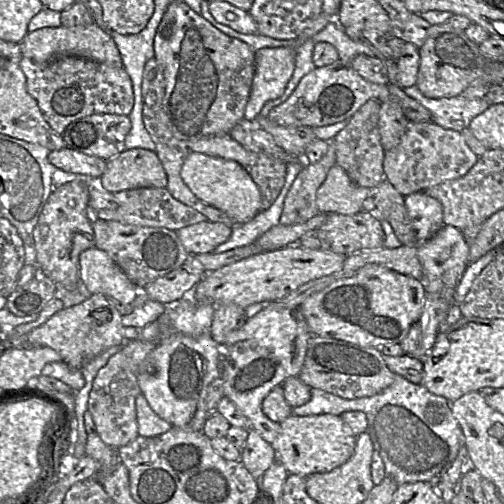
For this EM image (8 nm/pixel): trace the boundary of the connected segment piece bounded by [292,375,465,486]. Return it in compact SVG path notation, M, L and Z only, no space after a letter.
M396 375L389 387L370 397L345 399L319 389L312 392L311 399L306 404L292 408L292 415L341 416L349 411L362 411L367 416L367 432L374 450L379 452L383 459L387 477L399 486L420 481L435 484L440 481L442 473L465 445L465 436L453 414L452 403L442 396L431 393L423 385L414 384Z

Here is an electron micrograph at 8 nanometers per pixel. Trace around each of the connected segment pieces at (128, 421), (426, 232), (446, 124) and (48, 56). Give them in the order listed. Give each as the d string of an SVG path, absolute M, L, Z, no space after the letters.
M173 334L163 336L159 341L126 340L121 350L111 356L95 376L87 402L87 410L92 415L96 433L106 445L113 449L127 445L139 435L135 406L136 397L142 393L137 380L139 368L151 351L171 335Z
M424 191L405 196L405 204L419 242L430 239L444 226L442 204Z
M416 85L403 88L405 93L418 101L431 113L431 121L443 128L462 132L472 119L491 105L486 98L467 99L462 95L451 98L429 98Z
M96 23L74 27L46 27L28 33L20 42L22 57L38 64L48 63L58 57L76 56L104 63L115 68L123 68L119 49L112 36Z

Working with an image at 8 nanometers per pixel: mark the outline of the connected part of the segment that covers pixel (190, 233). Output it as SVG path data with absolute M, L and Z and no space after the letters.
M207 220L183 227L176 233L186 251L198 255L212 253L230 238L232 229L223 223Z

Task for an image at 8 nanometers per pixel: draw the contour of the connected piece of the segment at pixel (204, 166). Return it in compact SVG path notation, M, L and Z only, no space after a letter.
M193 152L185 159L181 176L189 189L203 202L225 212L237 225L261 212L261 193L250 174L236 161Z

